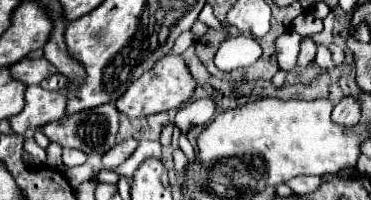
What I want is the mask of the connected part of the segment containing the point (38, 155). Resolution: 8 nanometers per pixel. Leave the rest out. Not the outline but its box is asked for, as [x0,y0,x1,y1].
[24,139,46,167]

